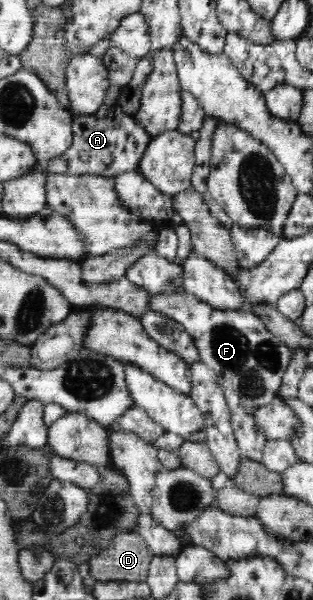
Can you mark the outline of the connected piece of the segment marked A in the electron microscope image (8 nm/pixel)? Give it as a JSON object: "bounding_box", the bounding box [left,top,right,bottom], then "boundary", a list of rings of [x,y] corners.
{"bounding_box":[45,104,152,178],"boundary":[[[117,104],[110,108],[102,105],[95,115],[73,118],[71,146],[63,154],[48,160],[45,166],[49,173],[114,178],[138,168],[141,155],[151,139],[152,136]]]}

